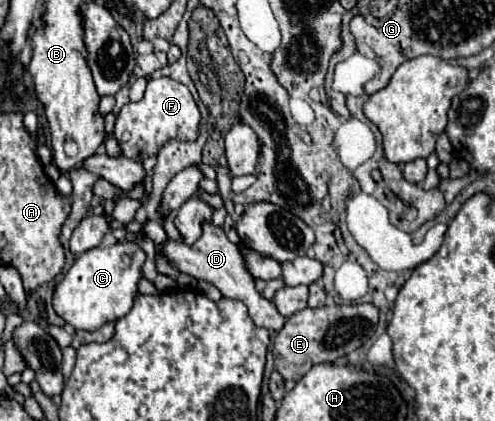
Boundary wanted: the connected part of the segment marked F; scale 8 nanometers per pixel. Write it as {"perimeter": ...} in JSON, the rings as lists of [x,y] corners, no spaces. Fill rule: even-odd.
{"perimeter":[[[157,78],[149,80],[145,94],[139,102],[127,102],[115,120],[115,138],[119,142],[121,154],[129,160],[143,162],[147,156],[157,154],[163,144],[167,144],[173,138],[181,140],[195,140],[197,138],[197,126],[199,126],[199,108],[181,82],[175,82],[171,78]],[[123,132],[131,134],[129,142],[121,142]]]}

